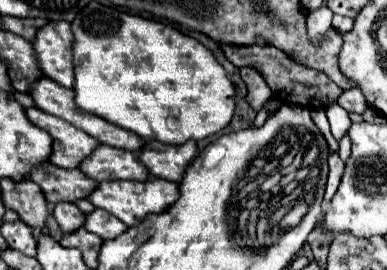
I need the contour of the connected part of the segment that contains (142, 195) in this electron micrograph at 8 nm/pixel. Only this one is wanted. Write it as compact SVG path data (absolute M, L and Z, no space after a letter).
M150 176L150 180L144 180L144 182L106 180L106 182L100 182L98 188L94 188L94 192L90 192L90 196L88 196L88 200L96 208L104 208L112 216L120 218L126 226L136 226L150 212L166 210L170 204L174 204L176 198L178 198L178 184L156 178L156 176Z

